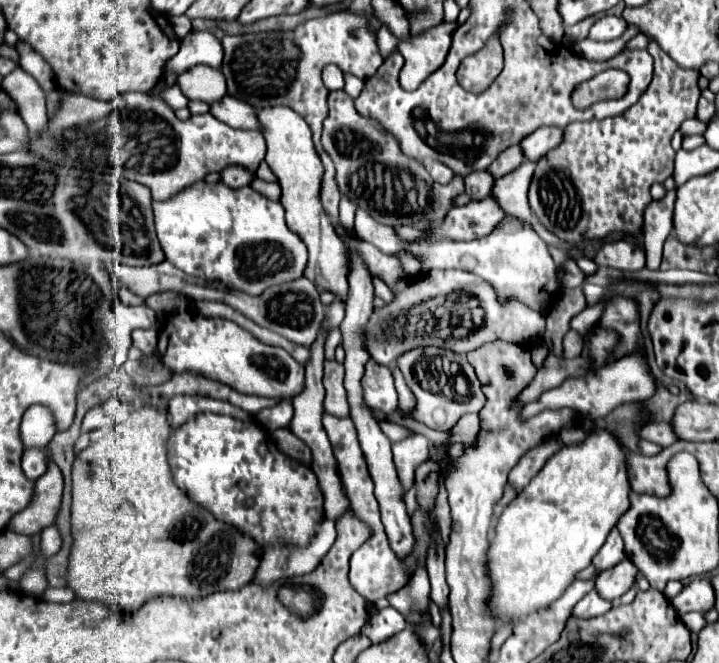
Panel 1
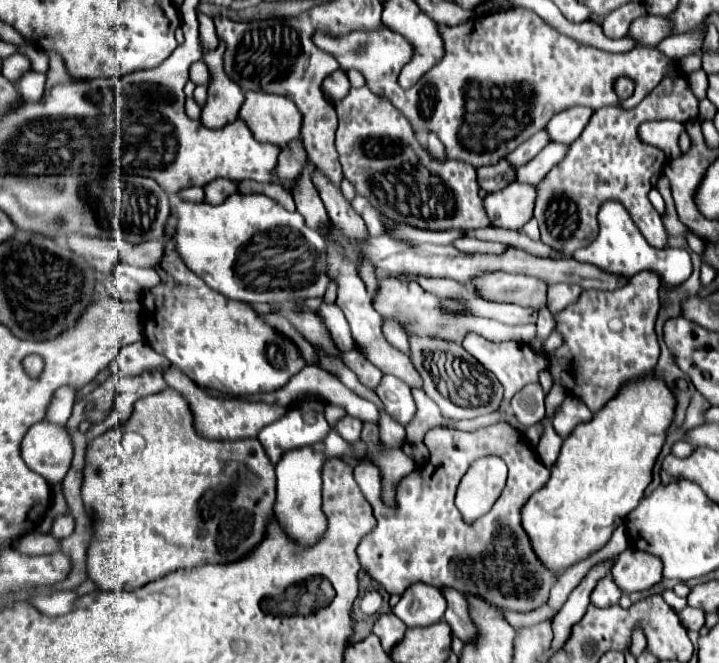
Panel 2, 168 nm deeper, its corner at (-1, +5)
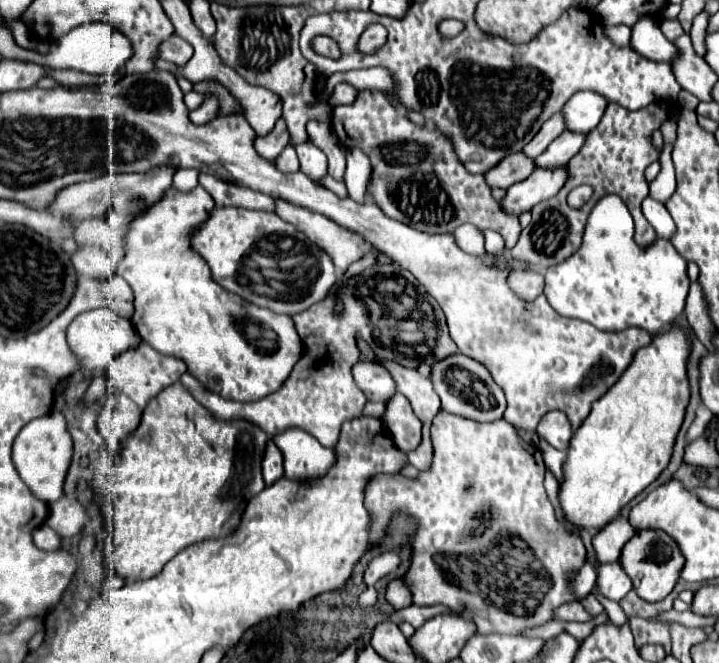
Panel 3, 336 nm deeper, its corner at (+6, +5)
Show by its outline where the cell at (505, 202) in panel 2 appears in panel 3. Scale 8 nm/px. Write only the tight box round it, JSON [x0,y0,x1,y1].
[502,165,568,215]

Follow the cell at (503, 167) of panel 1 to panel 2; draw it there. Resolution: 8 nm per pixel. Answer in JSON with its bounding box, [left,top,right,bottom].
[507,131,549,169]

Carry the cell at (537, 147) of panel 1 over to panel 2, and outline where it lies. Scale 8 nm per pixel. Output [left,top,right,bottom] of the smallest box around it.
[545,107,593,145]

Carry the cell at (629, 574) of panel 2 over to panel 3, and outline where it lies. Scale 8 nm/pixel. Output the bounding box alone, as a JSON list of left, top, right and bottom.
[620,529,684,601]

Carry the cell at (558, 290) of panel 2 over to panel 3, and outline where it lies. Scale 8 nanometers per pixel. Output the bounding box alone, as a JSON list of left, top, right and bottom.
[544,195,690,335]

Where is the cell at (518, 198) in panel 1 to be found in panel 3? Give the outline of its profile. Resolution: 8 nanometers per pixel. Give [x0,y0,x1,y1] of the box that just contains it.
[536,131,586,167]

